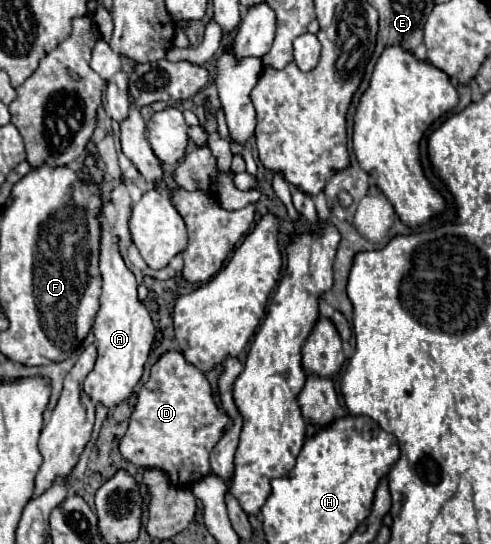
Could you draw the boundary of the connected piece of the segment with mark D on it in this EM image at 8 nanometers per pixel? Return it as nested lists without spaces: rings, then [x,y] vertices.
[[[169,350],[151,366],[149,380],[139,390],[137,404],[129,418],[129,428],[119,444],[119,452],[127,462],[131,462],[135,466],[163,470],[175,488],[187,490],[197,480],[201,480],[209,474],[209,454],[211,454],[213,446],[225,434],[227,426],[231,426],[231,424],[233,424],[233,418],[217,406],[211,384],[205,378],[205,374],[199,372],[195,366],[187,364],[181,352]]]

